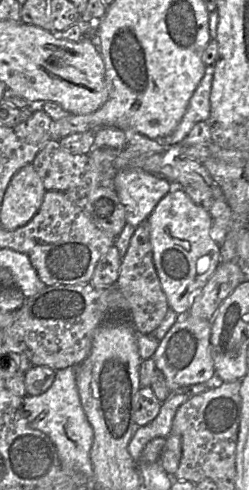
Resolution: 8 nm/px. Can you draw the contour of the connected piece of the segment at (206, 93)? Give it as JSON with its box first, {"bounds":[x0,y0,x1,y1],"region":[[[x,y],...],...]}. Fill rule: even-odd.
{"bounds":[153,65,214,146],"region":[[[214,65],[206,66],[206,72],[194,91],[187,110],[176,129],[166,137],[153,140],[159,140],[170,146],[179,144],[184,140],[196,123],[200,121],[209,121],[210,93],[214,71]]]}

